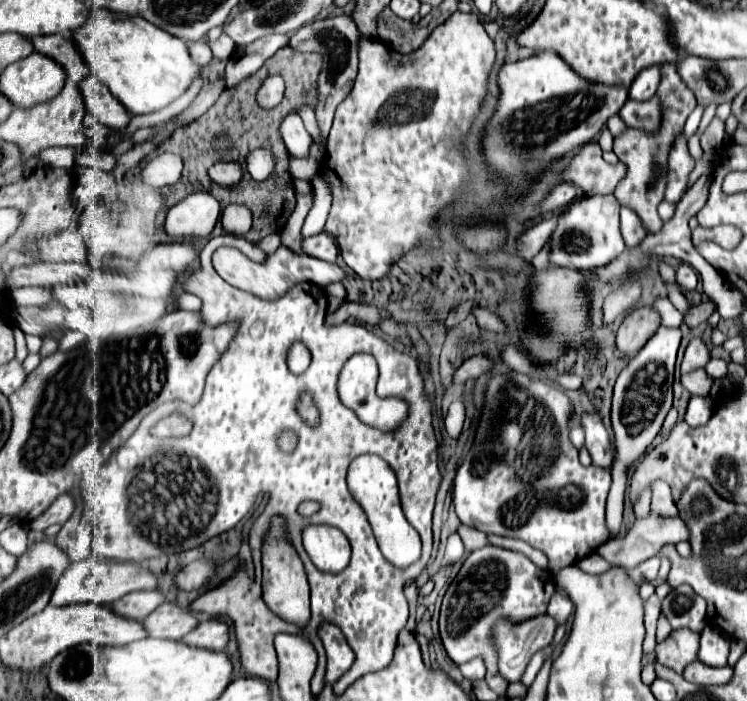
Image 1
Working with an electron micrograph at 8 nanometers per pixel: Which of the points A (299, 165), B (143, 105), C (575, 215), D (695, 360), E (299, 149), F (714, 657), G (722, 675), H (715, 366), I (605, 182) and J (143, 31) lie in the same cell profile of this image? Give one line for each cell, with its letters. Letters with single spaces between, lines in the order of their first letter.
A
B J
C
D
E
F
G
H
I

